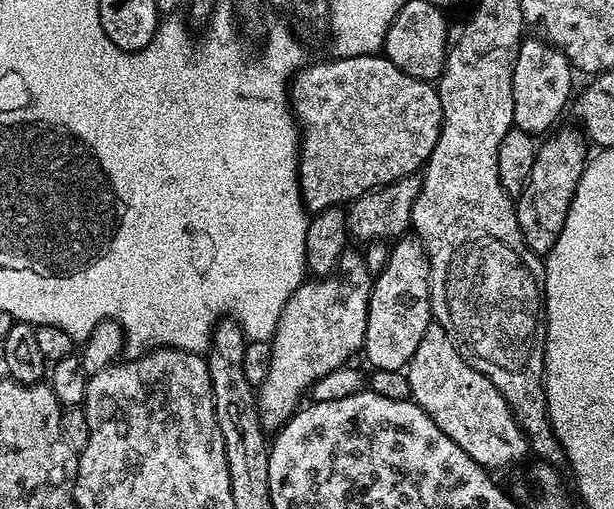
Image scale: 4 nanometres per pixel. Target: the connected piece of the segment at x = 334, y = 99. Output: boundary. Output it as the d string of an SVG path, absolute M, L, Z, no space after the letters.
M362 54L361 56L353 56L352 58L340 58L338 56L332 57L332 62L315 62L312 64L304 65L303 69L296 73L295 77L292 78L291 84L289 87L289 97L291 100L291 109L295 116L295 121L297 123L298 129L301 131L301 141L299 144L299 195L303 198L303 205L306 207L308 211L311 212L320 212L325 209L329 209L330 206L340 206L342 207L344 204L350 203L352 200L359 198L363 193L373 190L376 187L389 185L392 182L398 180L401 177L409 177L414 175L416 172L422 171L424 167L426 167L427 161L429 160L429 156L433 152L433 148L437 144L437 140L439 139L439 133L441 132L441 128L443 127L443 105L441 104L441 100L439 99L438 89L430 81L414 78L413 76L409 76L405 72L401 72L401 68L397 68L397 64L393 64L388 60L386 56L380 56L379 54Z

